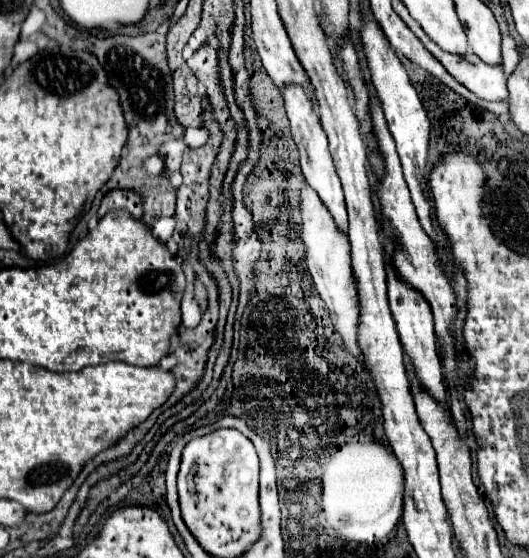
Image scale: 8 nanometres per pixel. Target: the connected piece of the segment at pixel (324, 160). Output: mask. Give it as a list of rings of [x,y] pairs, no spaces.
[[[288,87],[288,91],[284,91],[284,101],[286,101],[286,113],[288,113],[288,121],[290,121],[290,131],[296,143],[296,149],[300,153],[300,167],[302,167],[302,175],[306,177],[308,185],[318,193],[318,197],[322,199],[322,203],[326,205],[326,209],[330,211],[330,215],[336,221],[336,227],[342,235],[348,235],[348,217],[346,217],[346,205],[344,205],[344,193],[340,187],[340,179],[336,175],[334,163],[332,163],[332,155],[328,151],[328,139],[324,135],[324,129],[320,125],[318,113],[314,113],[312,103],[308,103],[308,97],[304,95],[304,91],[300,91],[300,87]]]

